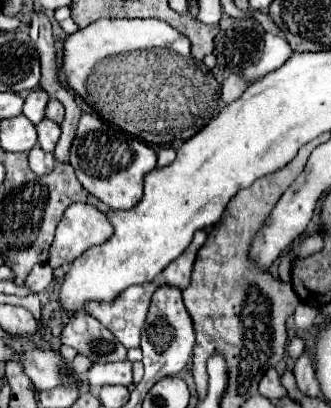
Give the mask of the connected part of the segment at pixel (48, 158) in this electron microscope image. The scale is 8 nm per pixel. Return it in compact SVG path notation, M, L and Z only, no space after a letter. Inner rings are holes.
M35 145L31 151L29 151L29 167L35 175L45 175L53 169L55 165L55 157L53 153L45 153L39 145Z

